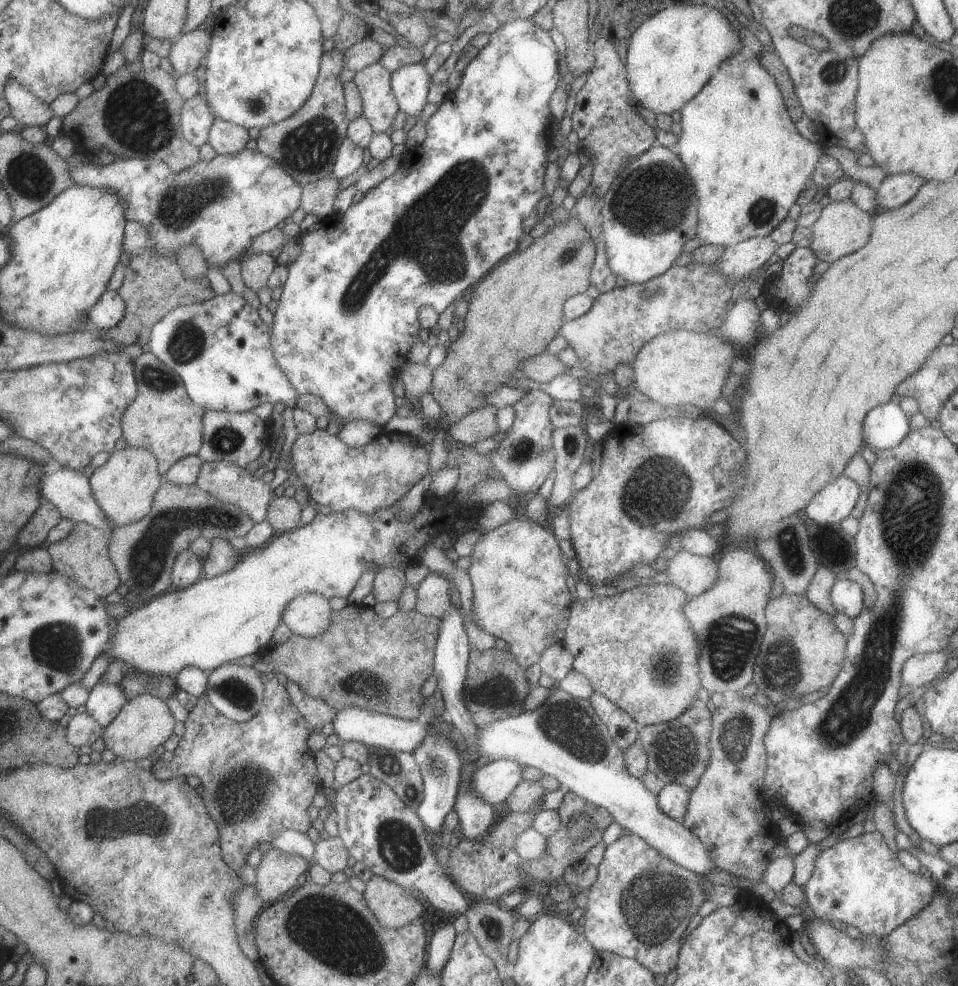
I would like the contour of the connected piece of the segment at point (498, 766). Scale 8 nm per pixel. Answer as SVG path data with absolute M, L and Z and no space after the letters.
M495 760L477 768L471 774L471 780L467 780L467 784L471 784L471 792L475 792L479 800L491 806L501 804L506 802L511 790L522 782L523 768L524 766L513 760Z

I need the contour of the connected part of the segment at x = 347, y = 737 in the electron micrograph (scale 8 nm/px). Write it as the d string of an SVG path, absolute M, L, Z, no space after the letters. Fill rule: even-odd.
M343 708L337 710L333 718L334 733L343 741L356 741L365 744L368 748L383 748L387 751L399 751L412 753L415 746L421 744L421 740L431 732L431 722L421 724L414 720L394 718L390 715L383 715L357 708Z

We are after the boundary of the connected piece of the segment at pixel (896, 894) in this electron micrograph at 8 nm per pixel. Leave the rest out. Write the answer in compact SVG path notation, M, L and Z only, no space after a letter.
M878 831L839 840L815 858L811 878L802 886L806 909L823 920L849 924L862 934L885 937L916 916L938 891L932 877L905 870Z

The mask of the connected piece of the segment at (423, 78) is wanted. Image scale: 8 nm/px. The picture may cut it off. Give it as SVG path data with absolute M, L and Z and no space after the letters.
M423 63L407 64L390 74L390 88L398 109L407 116L419 119L431 84Z

